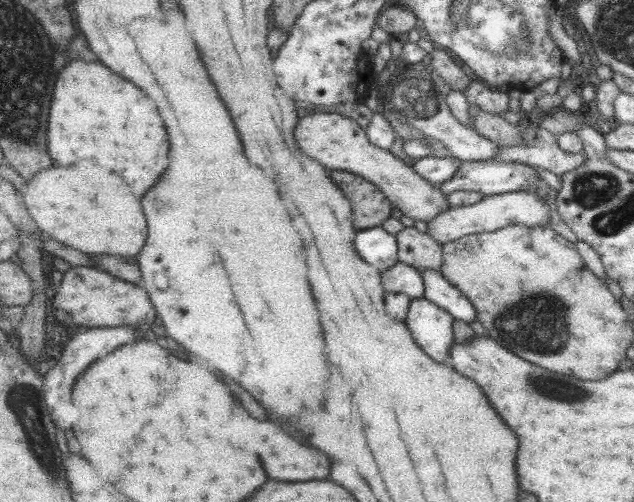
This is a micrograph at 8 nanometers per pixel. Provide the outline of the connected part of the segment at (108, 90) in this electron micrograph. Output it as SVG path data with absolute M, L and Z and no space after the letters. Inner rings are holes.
M69 60L58 72L50 101L46 143L49 156L57 164L67 166L81 158L93 158L95 164L109 166L127 182L135 198L149 190L169 164L167 132L153 100L131 82L113 74L99 60ZM141 104L151 104L153 116L147 116L145 108L141 116Z

